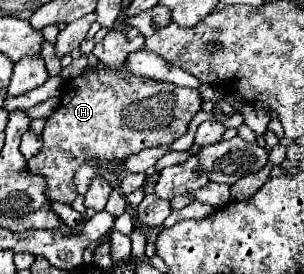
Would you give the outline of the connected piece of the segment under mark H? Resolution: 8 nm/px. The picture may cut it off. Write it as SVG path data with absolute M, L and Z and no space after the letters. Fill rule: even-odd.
M99 62L97 70L85 70L81 76L69 80L61 92L61 104L59 108L47 118L45 130L43 130L43 148L37 156L29 160L29 170L35 174L43 174L47 180L47 196L55 202L71 204L77 198L77 190L73 184L75 170L85 160L123 160L135 152L141 152L145 148L171 144L173 140L181 138L189 130L191 118L201 110L203 100L199 90L189 87L179 87L167 82L157 80L145 80L141 76L127 74L125 66L121 72L115 72L107 68L103 62Z

